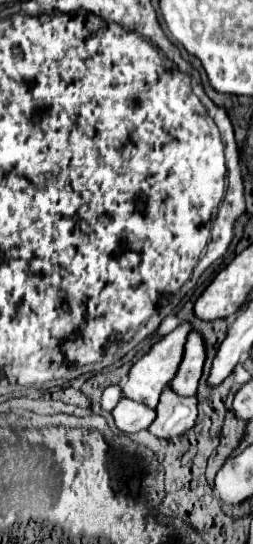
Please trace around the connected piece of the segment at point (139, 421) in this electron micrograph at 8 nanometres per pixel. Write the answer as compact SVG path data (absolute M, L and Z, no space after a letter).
M122 398L118 402L118 406L112 410L112 414L114 414L116 426L122 432L146 430L154 422L154 418L156 418L156 412L152 408L148 408L142 402L134 402L130 398Z

